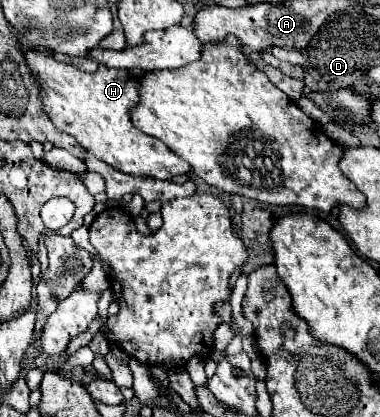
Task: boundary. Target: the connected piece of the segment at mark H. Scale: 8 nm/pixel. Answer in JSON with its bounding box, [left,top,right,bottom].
[21,47,191,179]

